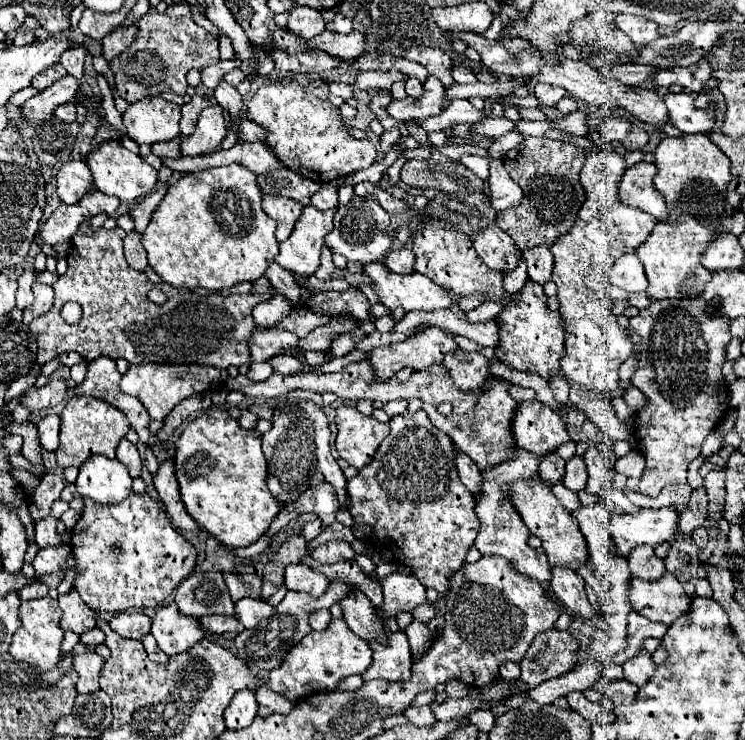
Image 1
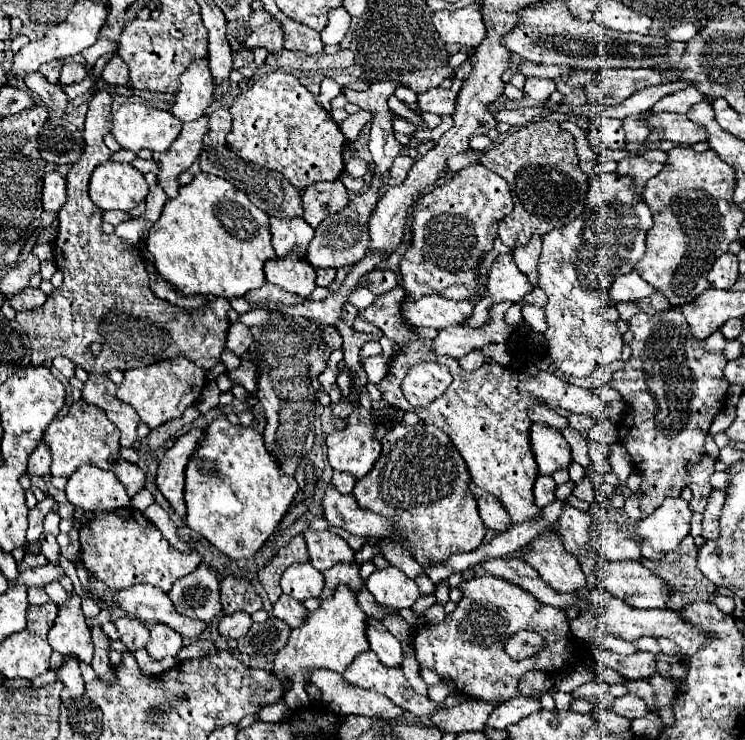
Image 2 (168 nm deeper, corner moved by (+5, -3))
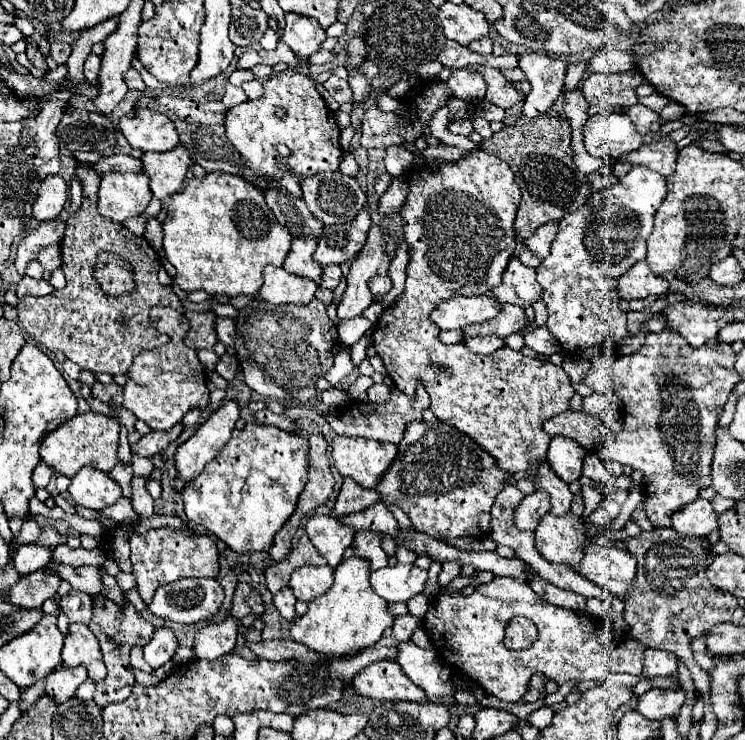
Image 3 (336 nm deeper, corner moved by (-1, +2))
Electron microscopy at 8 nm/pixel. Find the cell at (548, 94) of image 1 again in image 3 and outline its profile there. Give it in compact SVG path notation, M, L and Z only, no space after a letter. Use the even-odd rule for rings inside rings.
M519 53L519 67L531 81L531 91L523 103L523 116L535 119L557 101L565 85L567 63L553 55Z

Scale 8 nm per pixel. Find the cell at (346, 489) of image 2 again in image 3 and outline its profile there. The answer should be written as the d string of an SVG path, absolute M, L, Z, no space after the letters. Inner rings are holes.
M345 479L331 515L333 517L341 517L341 515L359 513L359 511L365 511L367 507L375 505L377 501L381 501L381 497L379 497L377 491L363 489L359 485L355 485L353 479Z

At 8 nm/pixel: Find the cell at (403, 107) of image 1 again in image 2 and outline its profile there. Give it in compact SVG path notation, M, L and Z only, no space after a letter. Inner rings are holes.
M431 88L427 92L417 94L417 110L421 114L431 112L437 116L451 116L455 110L455 94L445 88Z

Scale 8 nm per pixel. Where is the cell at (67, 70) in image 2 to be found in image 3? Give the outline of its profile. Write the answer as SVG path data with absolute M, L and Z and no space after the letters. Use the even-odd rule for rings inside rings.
M91 53L91 55L87 57L87 61L85 61L85 77L87 77L87 81L91 81L91 83L97 81L99 67L101 67L101 57Z

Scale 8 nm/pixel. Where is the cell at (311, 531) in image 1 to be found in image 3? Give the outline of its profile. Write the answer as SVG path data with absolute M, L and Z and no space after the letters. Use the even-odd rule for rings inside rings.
M383 501L375 503L371 509L365 509L363 513L355 513L355 515L349 515L349 517L341 517L339 521L355 527L357 531L359 529L381 531L381 533L389 535L391 539L397 539L397 535L399 535L397 521L395 521L393 513L387 509L387 505Z

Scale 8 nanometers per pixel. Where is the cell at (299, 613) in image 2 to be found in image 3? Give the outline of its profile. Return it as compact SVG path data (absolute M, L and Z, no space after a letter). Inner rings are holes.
M283 587L275 597L273 597L273 605L279 609L279 613L287 619L293 621L295 619L295 595L289 587Z

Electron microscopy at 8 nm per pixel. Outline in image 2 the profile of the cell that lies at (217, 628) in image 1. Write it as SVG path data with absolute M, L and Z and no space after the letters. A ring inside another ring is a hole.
M93 576L89 578L91 580L91 592L99 598L103 598L109 606L113 608L121 608L125 610L129 616L133 618L139 618L143 622L163 622L167 624L169 628L173 628L175 632L179 632L183 638L193 638L197 640L203 630L207 628L207 622L197 622L197 620L191 620L191 618L185 618L183 614L177 614L177 610L173 610L173 602L169 602L169 596L161 590L157 590L157 586L149 586L149 584L137 584L129 590L119 590L119 592L111 592L103 582L97 582Z

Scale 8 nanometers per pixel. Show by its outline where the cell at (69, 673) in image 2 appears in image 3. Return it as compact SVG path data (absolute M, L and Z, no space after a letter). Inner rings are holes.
M61 667L45 679L45 695L49 695L57 703L65 703L75 689L87 679L87 671L83 667Z

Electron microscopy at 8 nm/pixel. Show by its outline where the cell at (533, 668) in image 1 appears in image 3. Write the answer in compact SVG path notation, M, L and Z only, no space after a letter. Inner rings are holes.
M513 617L505 627L505 645L509 649L527 649L537 639L537 629L525 617Z

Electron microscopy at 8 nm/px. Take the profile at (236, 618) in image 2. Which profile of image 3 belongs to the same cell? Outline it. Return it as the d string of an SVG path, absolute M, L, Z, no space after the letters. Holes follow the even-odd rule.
M229 617L221 623L209 623L209 625L201 627L191 645L191 649L195 651L195 657L213 661L213 659L219 659L221 655L229 653L235 647L237 627L239 627L239 621L235 621L233 617Z

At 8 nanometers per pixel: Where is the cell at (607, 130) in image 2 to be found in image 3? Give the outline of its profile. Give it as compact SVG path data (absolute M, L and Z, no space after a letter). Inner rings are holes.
M597 113L583 125L585 149L589 155L615 161L619 155L643 145L641 133L625 113Z

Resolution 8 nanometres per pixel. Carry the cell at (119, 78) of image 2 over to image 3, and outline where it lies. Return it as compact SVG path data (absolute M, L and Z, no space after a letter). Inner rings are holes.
M131 67L127 73L125 73L125 83L131 91L145 91L145 83L141 79L141 75L137 73L135 67Z

